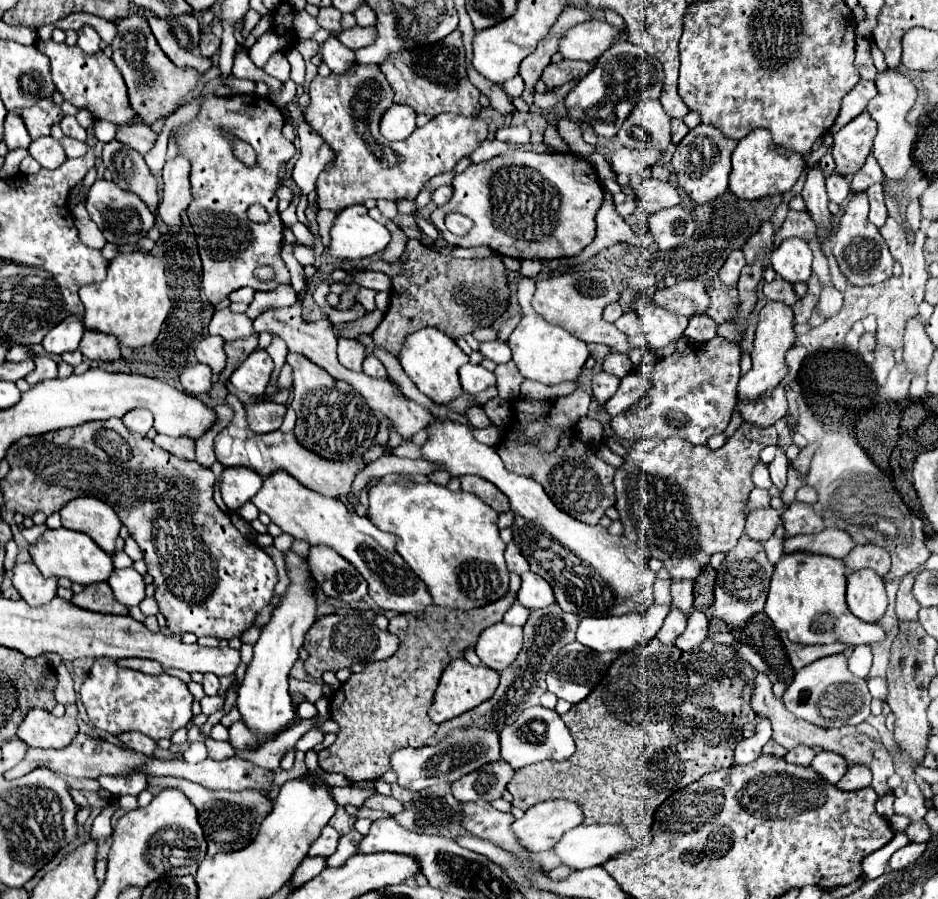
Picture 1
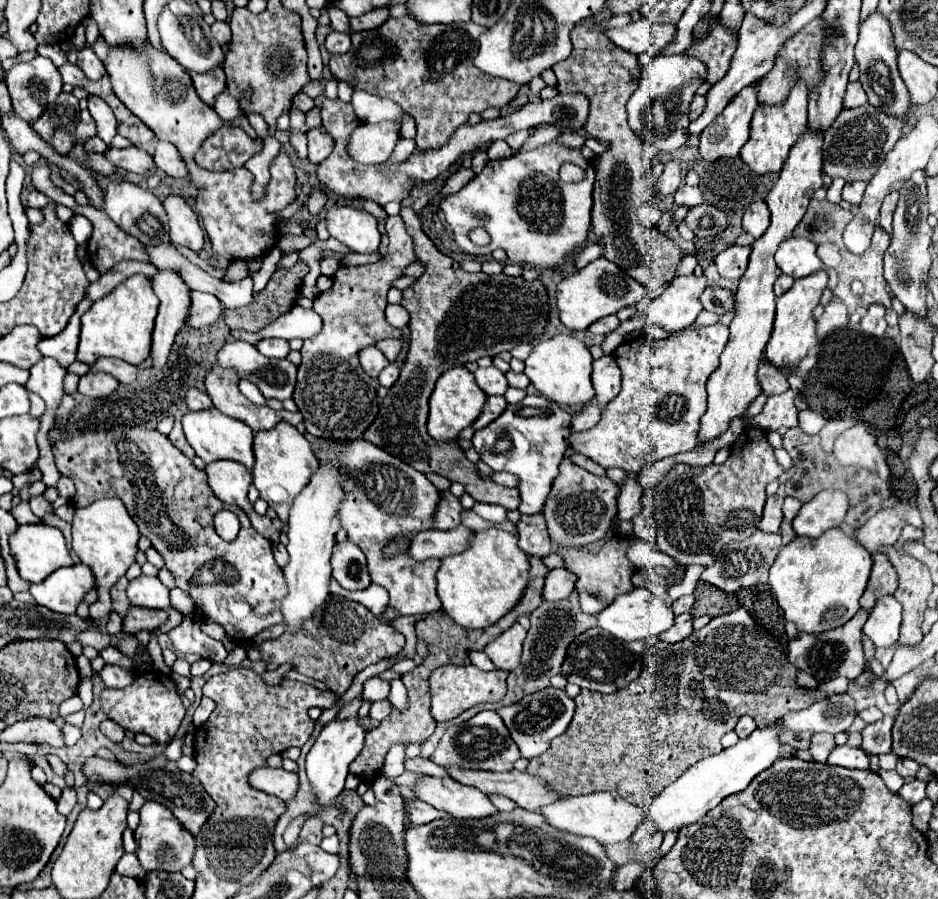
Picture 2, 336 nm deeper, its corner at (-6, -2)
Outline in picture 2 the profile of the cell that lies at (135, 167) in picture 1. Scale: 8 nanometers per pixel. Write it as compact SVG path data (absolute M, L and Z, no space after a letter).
M168 196L164 200L164 208L170 216L172 244L182 244L194 252L200 252L204 246L204 230L200 228L194 210L178 196Z

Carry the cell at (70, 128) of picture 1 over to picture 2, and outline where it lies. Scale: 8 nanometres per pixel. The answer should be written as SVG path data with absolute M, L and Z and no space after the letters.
M92 136L92 138L88 138L88 140L86 140L86 144L84 144L84 150L87 153L103 154L106 149L107 145L104 144L104 142L102 142L98 136Z

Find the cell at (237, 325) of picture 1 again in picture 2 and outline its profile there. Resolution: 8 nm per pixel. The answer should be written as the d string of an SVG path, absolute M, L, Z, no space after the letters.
M190 290L190 308L188 308L188 318L186 322L192 328L202 328L208 324L214 324L222 316L222 306L216 296Z

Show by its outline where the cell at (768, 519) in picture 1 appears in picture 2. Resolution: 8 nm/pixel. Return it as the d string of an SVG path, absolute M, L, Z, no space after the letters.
M768 496L766 504L764 504L764 516L758 524L758 528L762 532L780 532L780 524L782 524L782 502L784 496Z

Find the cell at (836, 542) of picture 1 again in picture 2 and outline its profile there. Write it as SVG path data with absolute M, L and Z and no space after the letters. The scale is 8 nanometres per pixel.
M898 502L894 508L880 510L878 514L874 514L862 528L856 530L856 538L870 552L878 552L882 546L896 544L896 540L900 538L900 530L906 524L920 528L922 518L914 506Z

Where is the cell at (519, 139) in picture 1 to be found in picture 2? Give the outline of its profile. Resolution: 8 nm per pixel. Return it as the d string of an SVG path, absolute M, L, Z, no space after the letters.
M520 130L520 132L510 134L510 136L506 138L506 142L508 142L508 146L510 146L514 152L518 152L518 150L522 148L522 144L526 142L526 138L528 138L528 132L526 132L526 130Z

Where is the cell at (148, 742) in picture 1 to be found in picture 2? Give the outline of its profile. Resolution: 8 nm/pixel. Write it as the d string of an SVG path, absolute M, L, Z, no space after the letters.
M104 720L104 722L100 724L100 730L102 730L112 742L122 742L122 738L124 738L124 728L122 728L120 724L116 724L114 720Z

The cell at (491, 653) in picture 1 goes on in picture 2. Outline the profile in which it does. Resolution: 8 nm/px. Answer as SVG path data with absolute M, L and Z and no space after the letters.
M516 622L506 632L502 632L494 642L490 642L484 652L500 670L514 670L520 664L522 642L526 638L526 630Z

